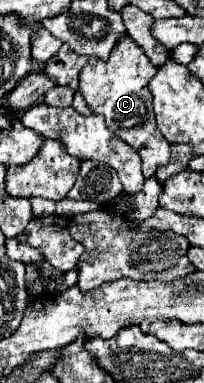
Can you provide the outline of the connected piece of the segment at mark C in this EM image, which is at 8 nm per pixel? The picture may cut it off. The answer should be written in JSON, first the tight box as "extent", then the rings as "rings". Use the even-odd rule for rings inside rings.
{"extent":[78,34,170,178],"rings":[[[126,34],[112,48],[108,60],[90,58],[78,76],[78,90],[92,108],[92,112],[104,116],[108,128],[126,144],[132,144],[132,148],[136,148],[136,152],[140,154],[144,178],[152,178],[156,168],[166,164],[166,160],[170,158],[170,144],[166,142],[162,132],[158,132],[152,110],[152,94],[148,90],[148,82],[154,78],[156,72],[158,68]]]}

